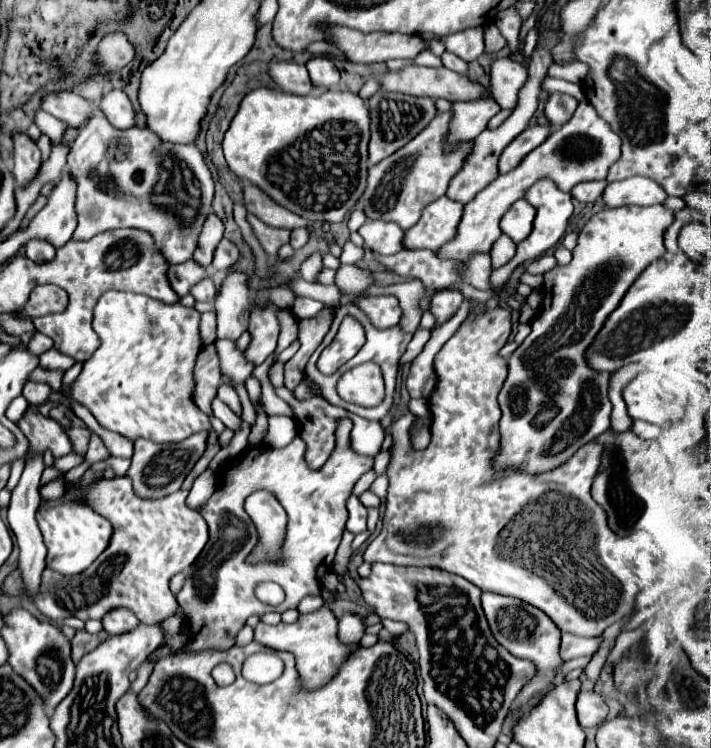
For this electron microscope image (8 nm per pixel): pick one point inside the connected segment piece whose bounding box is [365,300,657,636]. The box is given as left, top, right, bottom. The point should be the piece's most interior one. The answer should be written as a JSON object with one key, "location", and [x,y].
{"location":[541,538]}

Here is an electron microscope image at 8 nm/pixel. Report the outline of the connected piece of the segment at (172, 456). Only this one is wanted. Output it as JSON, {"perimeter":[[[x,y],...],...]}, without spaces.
{"perimeter":[[[209,432],[193,434],[185,442],[177,442],[177,444],[157,444],[157,442],[149,442],[145,438],[135,440],[131,466],[127,472],[127,476],[132,480],[135,493],[147,500],[159,500],[159,498],[165,498],[165,496],[177,492],[181,488],[185,476],[193,470],[197,460],[203,456],[203,452],[207,448],[207,438],[209,438]]]}

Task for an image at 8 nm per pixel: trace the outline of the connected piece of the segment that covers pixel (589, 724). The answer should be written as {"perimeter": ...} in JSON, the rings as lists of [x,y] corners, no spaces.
{"perimeter":[[[581,690],[579,692],[579,698],[577,698],[577,718],[579,718],[579,724],[583,728],[595,728],[595,726],[601,726],[607,718],[607,704],[605,700],[595,694],[593,690]]]}

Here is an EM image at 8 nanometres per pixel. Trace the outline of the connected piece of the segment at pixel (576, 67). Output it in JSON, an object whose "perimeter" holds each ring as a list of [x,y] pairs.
{"perimeter":[[[572,62],[567,65],[558,65],[553,63],[547,76],[553,78],[565,79],[573,83],[582,82],[589,71],[589,66],[582,62]]]}

